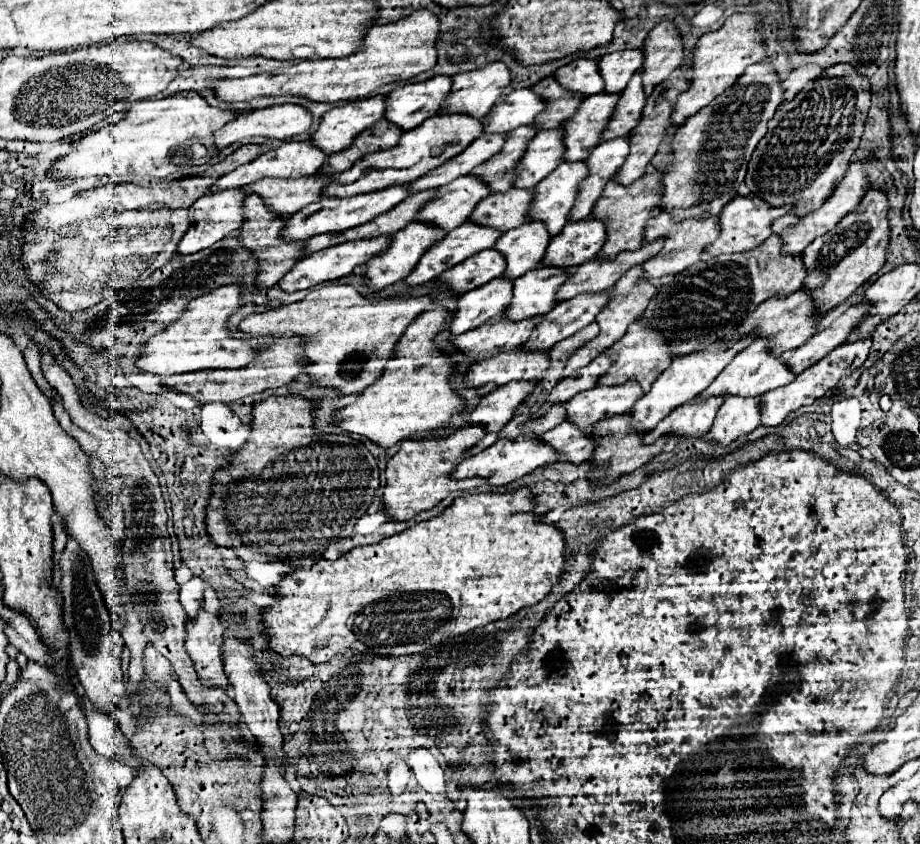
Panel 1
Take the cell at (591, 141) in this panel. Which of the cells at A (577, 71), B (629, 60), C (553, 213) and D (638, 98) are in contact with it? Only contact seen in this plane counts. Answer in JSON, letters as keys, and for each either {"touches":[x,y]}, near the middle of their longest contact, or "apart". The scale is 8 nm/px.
{"A":{"touches":[594,94]},"B":{"touches":[612,92]},"C":{"touches":[575,159]},"D":{"touches":[612,115]}}

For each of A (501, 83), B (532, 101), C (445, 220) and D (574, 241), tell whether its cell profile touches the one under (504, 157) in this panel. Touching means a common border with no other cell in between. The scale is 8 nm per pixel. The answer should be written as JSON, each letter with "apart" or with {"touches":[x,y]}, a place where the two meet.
{"A":"apart","B":{"touches":[520,126]},"C":{"touches":[485,180]},"D":"apart"}

